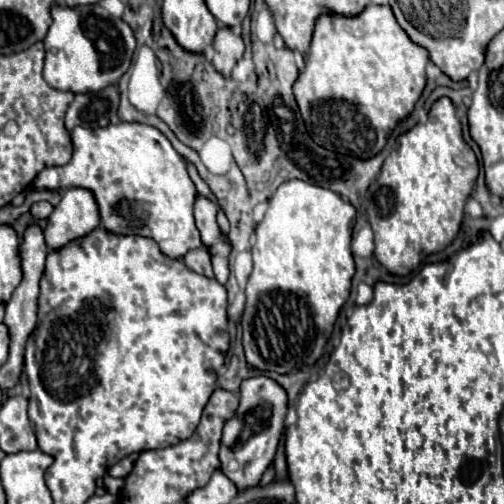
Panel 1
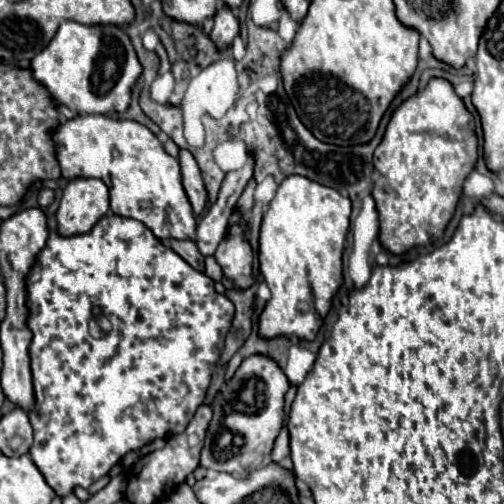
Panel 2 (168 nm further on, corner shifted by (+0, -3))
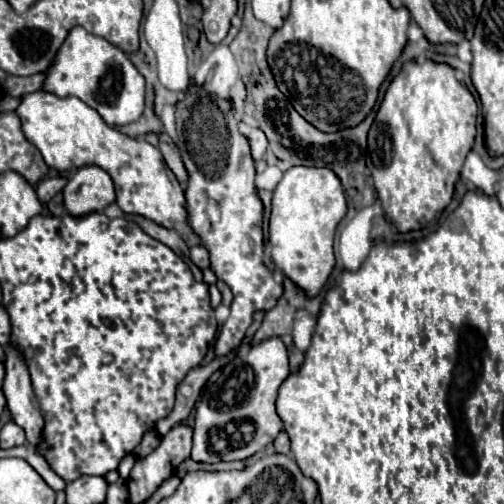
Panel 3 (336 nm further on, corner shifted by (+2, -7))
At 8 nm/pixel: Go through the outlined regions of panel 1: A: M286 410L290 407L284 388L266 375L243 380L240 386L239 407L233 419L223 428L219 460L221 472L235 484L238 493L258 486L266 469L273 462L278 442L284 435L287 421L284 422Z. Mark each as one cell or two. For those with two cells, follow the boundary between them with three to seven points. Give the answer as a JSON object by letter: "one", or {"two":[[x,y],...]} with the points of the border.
{"A":"one"}

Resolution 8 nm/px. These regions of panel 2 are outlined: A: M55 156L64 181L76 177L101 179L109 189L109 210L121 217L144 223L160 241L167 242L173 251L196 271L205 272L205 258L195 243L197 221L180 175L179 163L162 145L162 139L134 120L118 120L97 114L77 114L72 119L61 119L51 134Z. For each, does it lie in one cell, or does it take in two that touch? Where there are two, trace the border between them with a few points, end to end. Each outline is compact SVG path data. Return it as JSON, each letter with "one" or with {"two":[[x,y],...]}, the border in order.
{"A":{"two":[[194,240],[189,238],[170,238],[166,241]]}}

